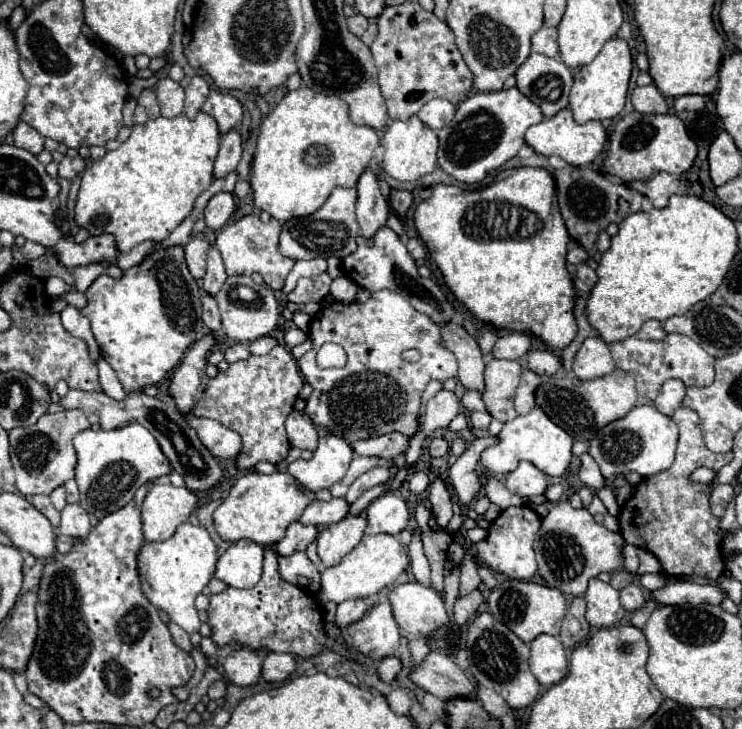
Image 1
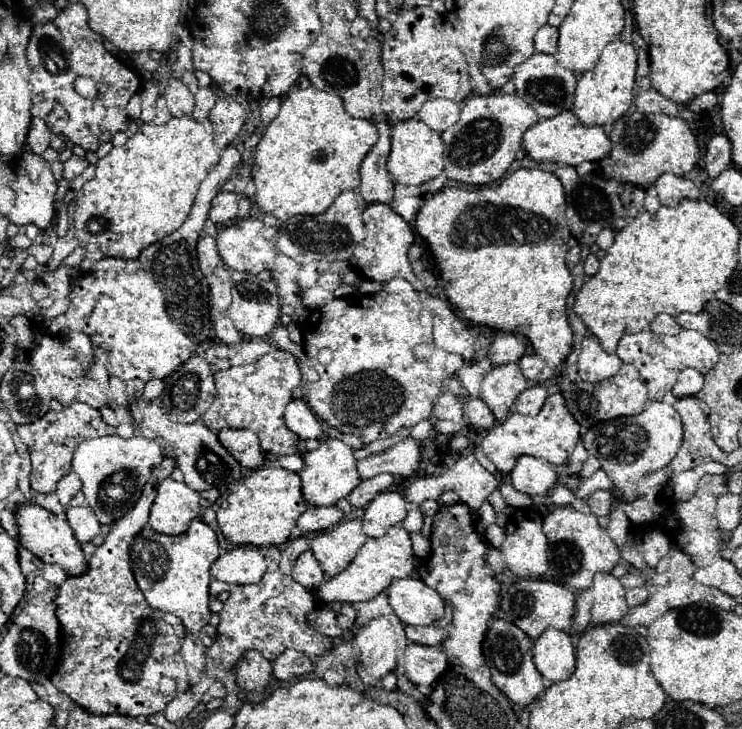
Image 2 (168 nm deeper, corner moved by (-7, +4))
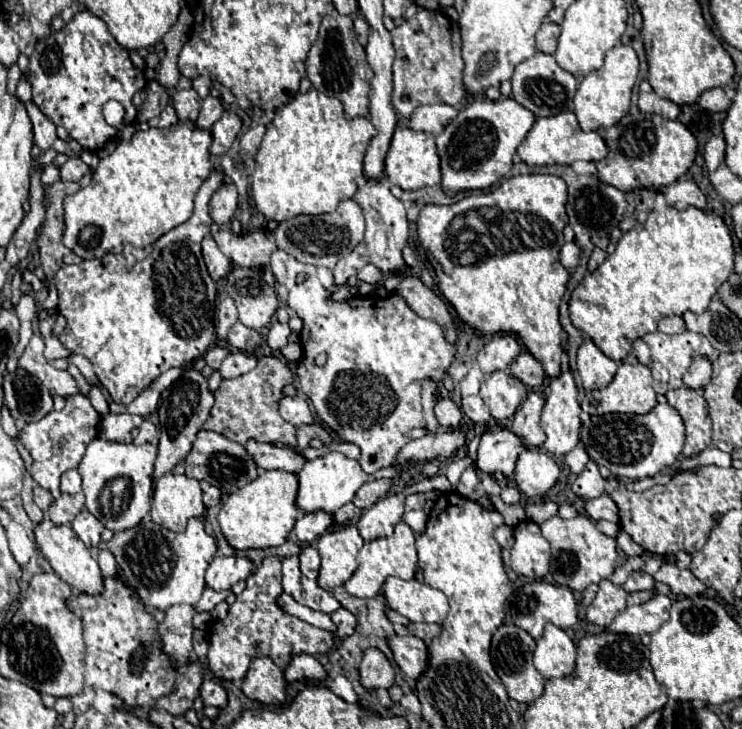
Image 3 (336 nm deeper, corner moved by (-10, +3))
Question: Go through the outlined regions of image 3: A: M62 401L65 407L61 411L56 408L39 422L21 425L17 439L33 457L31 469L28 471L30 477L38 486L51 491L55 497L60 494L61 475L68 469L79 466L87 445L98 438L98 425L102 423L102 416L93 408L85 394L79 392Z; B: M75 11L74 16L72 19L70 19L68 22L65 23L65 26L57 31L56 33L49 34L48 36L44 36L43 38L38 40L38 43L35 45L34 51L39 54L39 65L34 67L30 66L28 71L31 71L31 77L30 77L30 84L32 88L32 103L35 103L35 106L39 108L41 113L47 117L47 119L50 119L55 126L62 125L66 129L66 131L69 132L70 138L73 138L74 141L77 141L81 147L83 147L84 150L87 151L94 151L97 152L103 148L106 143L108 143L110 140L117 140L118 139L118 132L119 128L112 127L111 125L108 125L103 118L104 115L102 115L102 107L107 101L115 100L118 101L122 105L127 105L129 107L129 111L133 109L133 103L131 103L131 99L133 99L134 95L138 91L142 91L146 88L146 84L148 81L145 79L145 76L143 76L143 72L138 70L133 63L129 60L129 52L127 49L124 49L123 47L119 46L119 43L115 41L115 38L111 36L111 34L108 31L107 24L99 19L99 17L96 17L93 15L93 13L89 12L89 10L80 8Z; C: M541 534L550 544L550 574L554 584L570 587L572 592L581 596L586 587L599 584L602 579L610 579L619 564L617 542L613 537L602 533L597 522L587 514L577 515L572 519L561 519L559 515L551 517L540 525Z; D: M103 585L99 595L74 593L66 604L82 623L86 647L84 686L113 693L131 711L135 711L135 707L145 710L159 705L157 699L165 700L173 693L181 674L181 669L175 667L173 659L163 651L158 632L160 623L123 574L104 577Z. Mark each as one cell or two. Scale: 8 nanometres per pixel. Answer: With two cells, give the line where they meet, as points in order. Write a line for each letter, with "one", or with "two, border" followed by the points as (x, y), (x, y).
A: one
B: one
C: one
D: one

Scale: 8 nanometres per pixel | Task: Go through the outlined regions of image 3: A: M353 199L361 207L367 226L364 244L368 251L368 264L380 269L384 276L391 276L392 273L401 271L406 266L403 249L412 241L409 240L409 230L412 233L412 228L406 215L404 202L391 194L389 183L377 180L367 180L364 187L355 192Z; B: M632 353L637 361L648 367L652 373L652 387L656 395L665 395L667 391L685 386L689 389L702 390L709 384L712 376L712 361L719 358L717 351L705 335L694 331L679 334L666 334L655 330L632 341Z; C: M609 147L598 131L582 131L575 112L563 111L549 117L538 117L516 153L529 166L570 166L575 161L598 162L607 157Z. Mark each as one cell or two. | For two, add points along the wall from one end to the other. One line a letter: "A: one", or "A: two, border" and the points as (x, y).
A: one
B: two, border (711, 362), (703, 356), (698, 356), (682, 375), (682, 385)
C: one

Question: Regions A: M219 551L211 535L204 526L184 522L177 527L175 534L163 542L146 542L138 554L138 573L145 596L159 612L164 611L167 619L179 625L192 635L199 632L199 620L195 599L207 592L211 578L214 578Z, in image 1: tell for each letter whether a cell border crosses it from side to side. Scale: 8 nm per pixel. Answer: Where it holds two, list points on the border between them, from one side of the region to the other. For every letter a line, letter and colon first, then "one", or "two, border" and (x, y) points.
A: one

